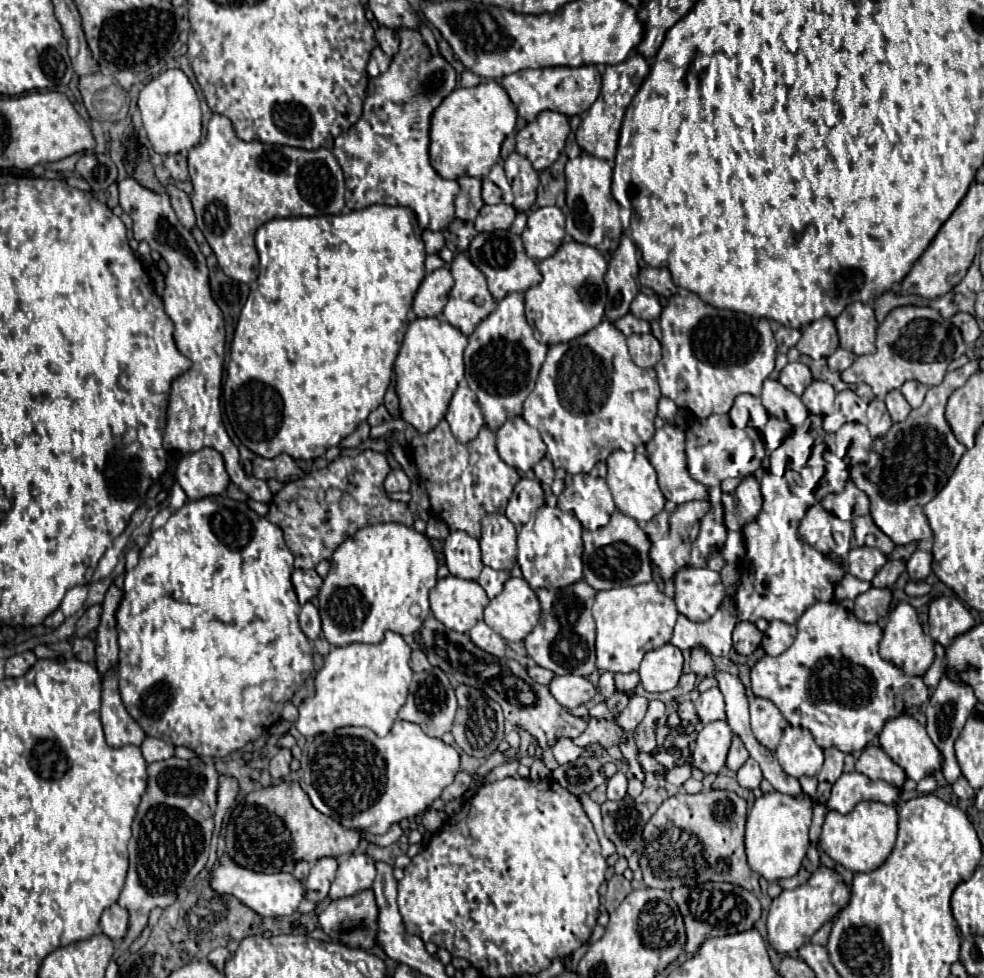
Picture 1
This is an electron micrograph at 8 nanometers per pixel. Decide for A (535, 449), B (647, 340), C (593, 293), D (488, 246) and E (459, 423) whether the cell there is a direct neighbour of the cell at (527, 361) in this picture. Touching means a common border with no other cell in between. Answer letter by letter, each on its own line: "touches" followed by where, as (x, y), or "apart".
A: touches (507, 420)
B: apart
C: touches (531, 323)
D: touches (508, 293)
E: touches (477, 399)

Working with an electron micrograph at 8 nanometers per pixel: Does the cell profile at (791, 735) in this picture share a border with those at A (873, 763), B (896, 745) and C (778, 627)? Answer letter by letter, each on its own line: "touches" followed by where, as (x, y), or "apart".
A: apart
B: apart
C: apart

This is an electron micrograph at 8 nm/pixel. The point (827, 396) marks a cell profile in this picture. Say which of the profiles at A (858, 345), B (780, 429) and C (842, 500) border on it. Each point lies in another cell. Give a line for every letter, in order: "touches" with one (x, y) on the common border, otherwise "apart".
A: apart
B: apart
C: apart

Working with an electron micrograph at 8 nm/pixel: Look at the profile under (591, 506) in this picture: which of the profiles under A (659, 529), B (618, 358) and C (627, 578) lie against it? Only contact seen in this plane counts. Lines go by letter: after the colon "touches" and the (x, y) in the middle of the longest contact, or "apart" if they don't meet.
A: apart
B: touches (582, 473)
C: touches (601, 526)

